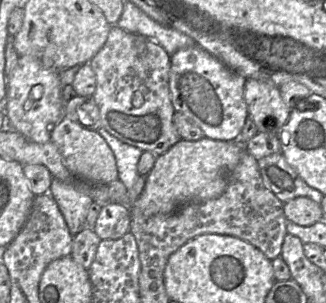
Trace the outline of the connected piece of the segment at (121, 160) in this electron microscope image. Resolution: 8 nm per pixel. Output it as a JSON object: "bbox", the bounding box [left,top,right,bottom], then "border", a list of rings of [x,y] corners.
{"bbox":[97,127,143,190],"border":[[[100,127],[97,132],[104,138],[113,151],[119,179],[129,190],[140,176],[137,166],[143,151],[135,146],[120,141],[111,135],[104,127]]]}

